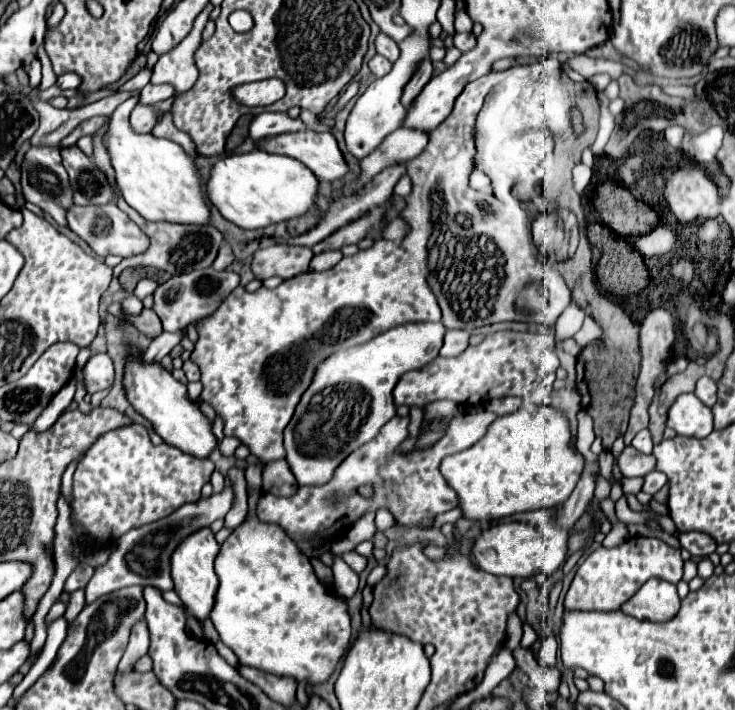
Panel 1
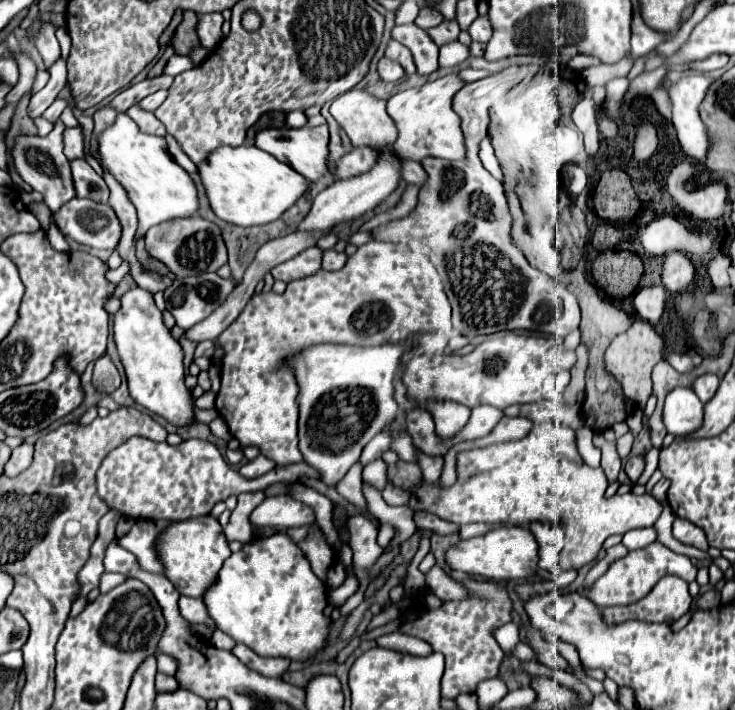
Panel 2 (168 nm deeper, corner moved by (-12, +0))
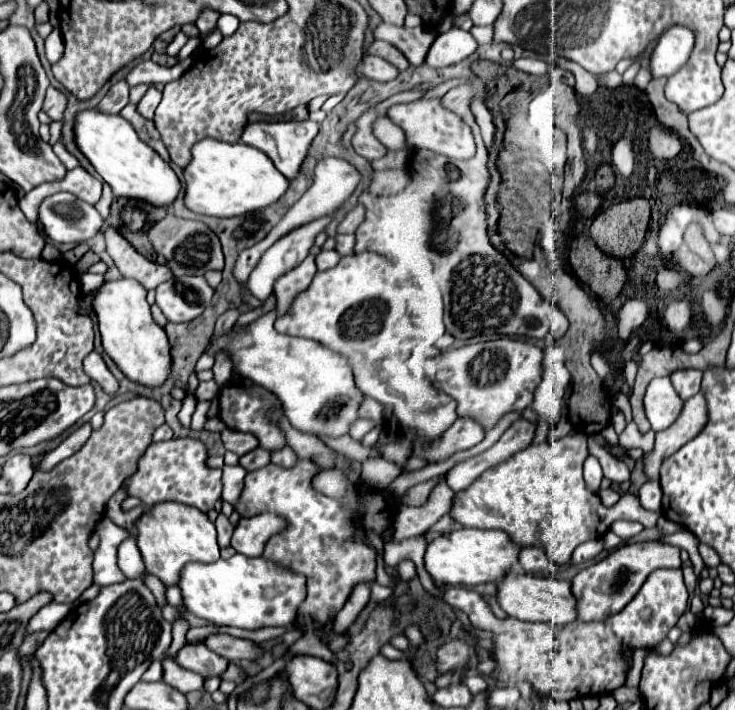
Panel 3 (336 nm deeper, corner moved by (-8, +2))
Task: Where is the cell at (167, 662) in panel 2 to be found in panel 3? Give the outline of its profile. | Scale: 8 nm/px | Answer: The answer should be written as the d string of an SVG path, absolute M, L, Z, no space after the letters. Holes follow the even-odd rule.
M186 644L178 656L176 662L192 672L198 672L204 680L220 676L220 672L224 672L224 668L228 668L228 660L224 660L224 656L216 656L216 652L212 652L210 648L206 648L204 644Z

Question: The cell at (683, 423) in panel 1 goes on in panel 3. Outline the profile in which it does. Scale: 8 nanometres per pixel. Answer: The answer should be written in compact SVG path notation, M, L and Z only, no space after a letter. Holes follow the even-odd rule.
M654 378L644 392L644 412L654 432L666 430L680 414L682 400L668 378Z

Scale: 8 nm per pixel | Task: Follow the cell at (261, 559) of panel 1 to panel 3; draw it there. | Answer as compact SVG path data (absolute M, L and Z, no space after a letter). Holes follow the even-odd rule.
M234 554L228 560L216 560L212 564L188 562L180 572L178 588L188 612L198 618L212 620L220 626L238 626L256 630L264 626L288 626L298 612L300 602L306 598L304 576L282 568L262 556L246 558Z

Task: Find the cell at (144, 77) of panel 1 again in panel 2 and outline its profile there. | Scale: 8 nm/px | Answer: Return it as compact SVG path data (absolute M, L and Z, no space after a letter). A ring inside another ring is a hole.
M174 54L174 56L168 60L168 64L164 66L164 74L168 74L168 76L178 76L178 74L182 74L182 72L188 70L188 68L192 68L190 58L188 58L188 56L178 56L178 54Z

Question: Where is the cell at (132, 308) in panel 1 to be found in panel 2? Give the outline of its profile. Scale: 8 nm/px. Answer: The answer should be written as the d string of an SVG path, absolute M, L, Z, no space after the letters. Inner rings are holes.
M132 288L122 296L122 308L114 314L114 340L120 360L126 370L130 396L146 410L162 416L174 426L192 426L196 422L196 400L192 390L184 384L184 352L180 342L170 336L162 322L162 312L156 308L148 290Z

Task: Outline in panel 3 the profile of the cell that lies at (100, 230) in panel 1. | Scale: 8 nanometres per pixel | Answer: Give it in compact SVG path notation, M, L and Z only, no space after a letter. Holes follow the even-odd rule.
M68 192L44 198L38 206L38 220L52 242L86 242L100 232L102 218L94 206L84 204Z

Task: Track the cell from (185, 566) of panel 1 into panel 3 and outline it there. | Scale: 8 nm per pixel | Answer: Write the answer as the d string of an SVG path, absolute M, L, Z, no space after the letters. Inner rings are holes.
M156 504L146 508L144 514L134 522L136 544L140 548L144 566L148 574L158 576L166 586L178 584L180 570L188 562L216 562L220 558L220 548L216 544L216 528L210 518L184 504Z

